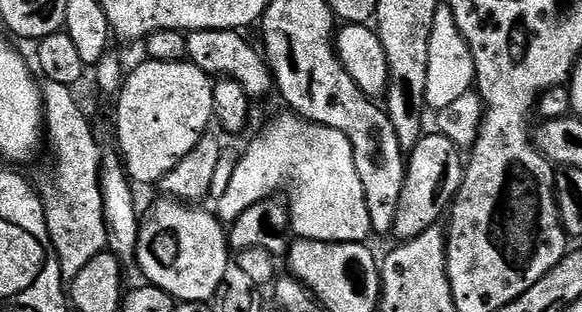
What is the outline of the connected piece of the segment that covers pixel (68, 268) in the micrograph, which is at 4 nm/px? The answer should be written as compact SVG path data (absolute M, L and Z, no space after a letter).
M45 82L41 88L41 99L45 109L45 132L47 139L47 150L53 153L53 187L49 195L44 195L45 223L53 250L57 253L59 260L59 272L62 279L72 280L83 272L84 266L95 256L106 253L107 230L103 220L103 200L101 199L101 156L102 149L97 148L97 138L93 135L93 128L89 124L89 118L81 111L77 103L74 91L63 84Z

